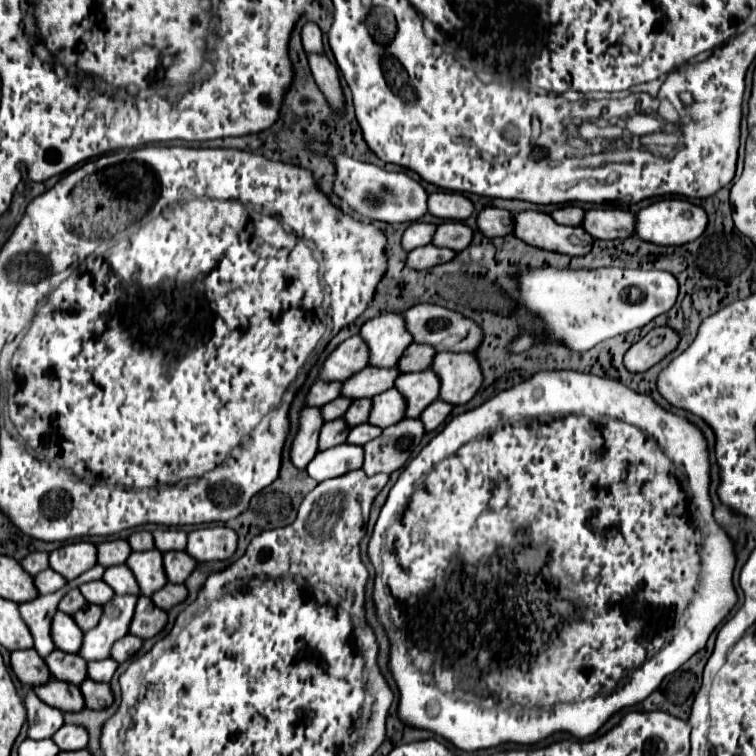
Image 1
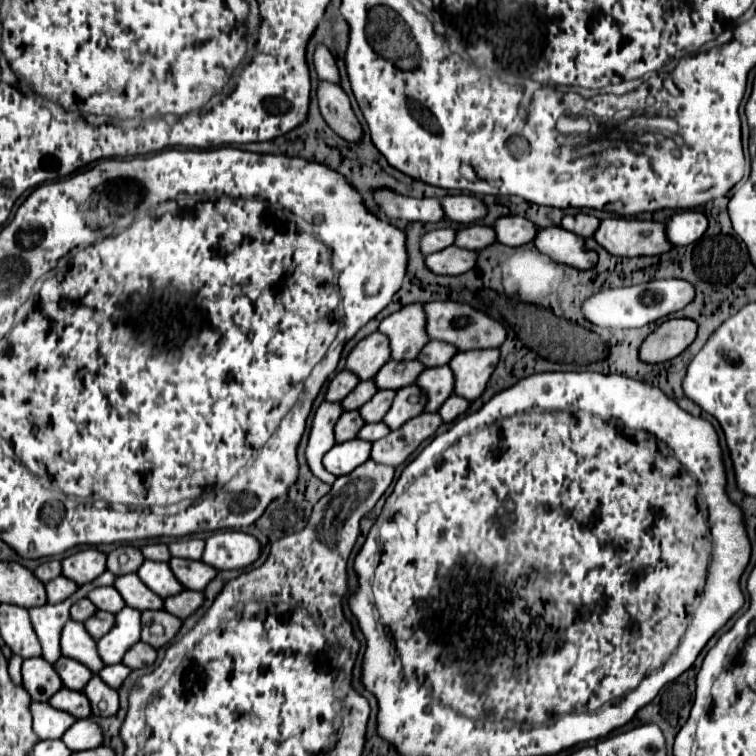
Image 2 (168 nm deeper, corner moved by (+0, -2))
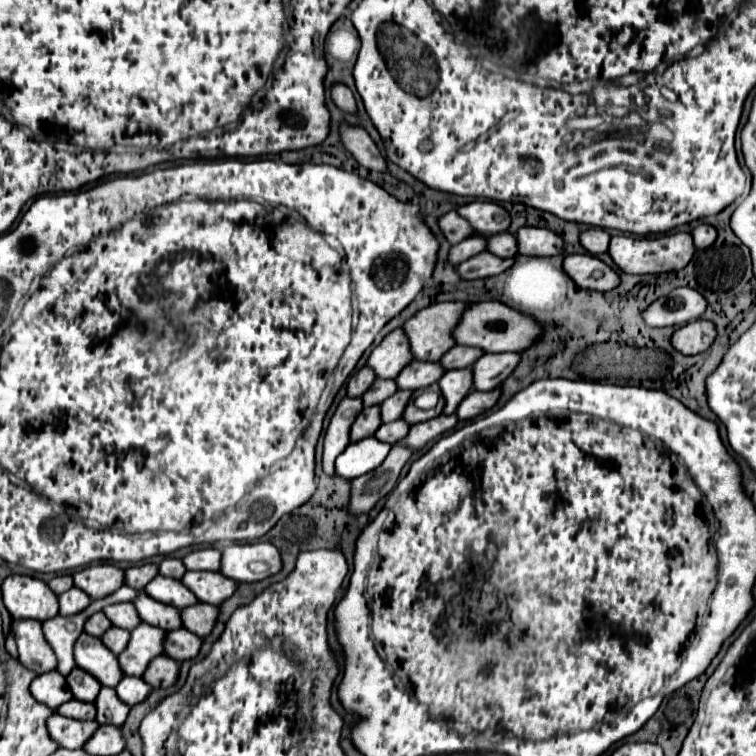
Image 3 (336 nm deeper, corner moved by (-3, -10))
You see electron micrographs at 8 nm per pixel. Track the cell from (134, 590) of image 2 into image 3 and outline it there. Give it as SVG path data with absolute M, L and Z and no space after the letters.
M140 592L140 596L134 600L134 606L142 618L142 622L148 622L150 626L162 628L162 630L178 630L182 628L182 618L180 618L180 610L162 604L154 598L150 598L148 594Z

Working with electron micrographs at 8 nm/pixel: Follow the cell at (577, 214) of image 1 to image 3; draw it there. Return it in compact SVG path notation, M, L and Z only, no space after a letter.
M590 228L584 234L580 234L580 244L590 254L604 254L608 252L608 246L610 246L610 234L602 228Z

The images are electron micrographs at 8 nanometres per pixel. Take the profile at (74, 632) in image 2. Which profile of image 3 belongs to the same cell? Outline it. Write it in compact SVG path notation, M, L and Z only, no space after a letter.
M80 634L76 648L74 648L76 664L82 670L88 670L92 676L98 678L102 686L118 686L118 682L124 678L124 672L120 670L120 664L116 662L116 654L112 654L104 642L90 634Z

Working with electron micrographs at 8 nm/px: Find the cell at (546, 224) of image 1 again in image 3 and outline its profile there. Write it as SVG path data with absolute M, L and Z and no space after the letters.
M572 254L564 260L564 272L584 290L608 292L620 284L620 276L602 260L590 254Z

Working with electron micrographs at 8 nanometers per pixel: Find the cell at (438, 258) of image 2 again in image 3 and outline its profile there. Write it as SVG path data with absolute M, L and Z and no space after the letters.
M482 252L462 264L458 264L458 272L462 278L466 280L474 280L474 278L488 278L488 276L496 276L502 274L504 270L508 270L516 260L514 258L498 258L492 252Z

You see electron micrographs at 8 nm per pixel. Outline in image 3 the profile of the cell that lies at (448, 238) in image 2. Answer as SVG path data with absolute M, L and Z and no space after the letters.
M472 236L472 238L466 238L464 242L456 244L450 248L450 262L458 266L458 262L466 262L468 258L480 254L486 250L486 244L488 244L488 238L486 236Z

